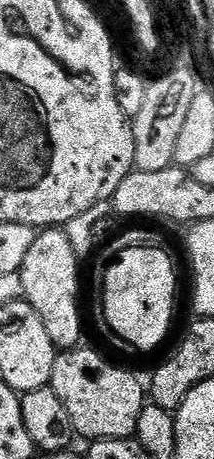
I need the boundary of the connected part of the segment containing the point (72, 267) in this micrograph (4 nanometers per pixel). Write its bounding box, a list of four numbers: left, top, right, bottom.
[20,226,84,350]

